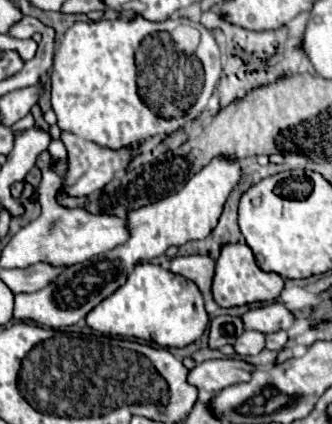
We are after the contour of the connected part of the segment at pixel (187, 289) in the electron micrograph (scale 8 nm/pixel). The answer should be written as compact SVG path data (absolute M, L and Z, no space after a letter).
M138 264L128 274L124 286L88 312L86 324L108 336L134 336L170 348L188 346L198 340L208 326L208 314L204 310L203 296L192 280L162 270L156 264Z

